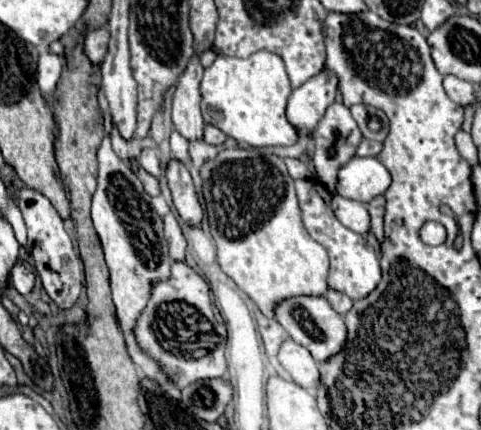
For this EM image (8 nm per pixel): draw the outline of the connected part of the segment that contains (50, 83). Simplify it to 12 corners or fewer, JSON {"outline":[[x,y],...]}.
{"outline":[[41,52],[37,84],[45,98],[55,92],[61,58]]}

